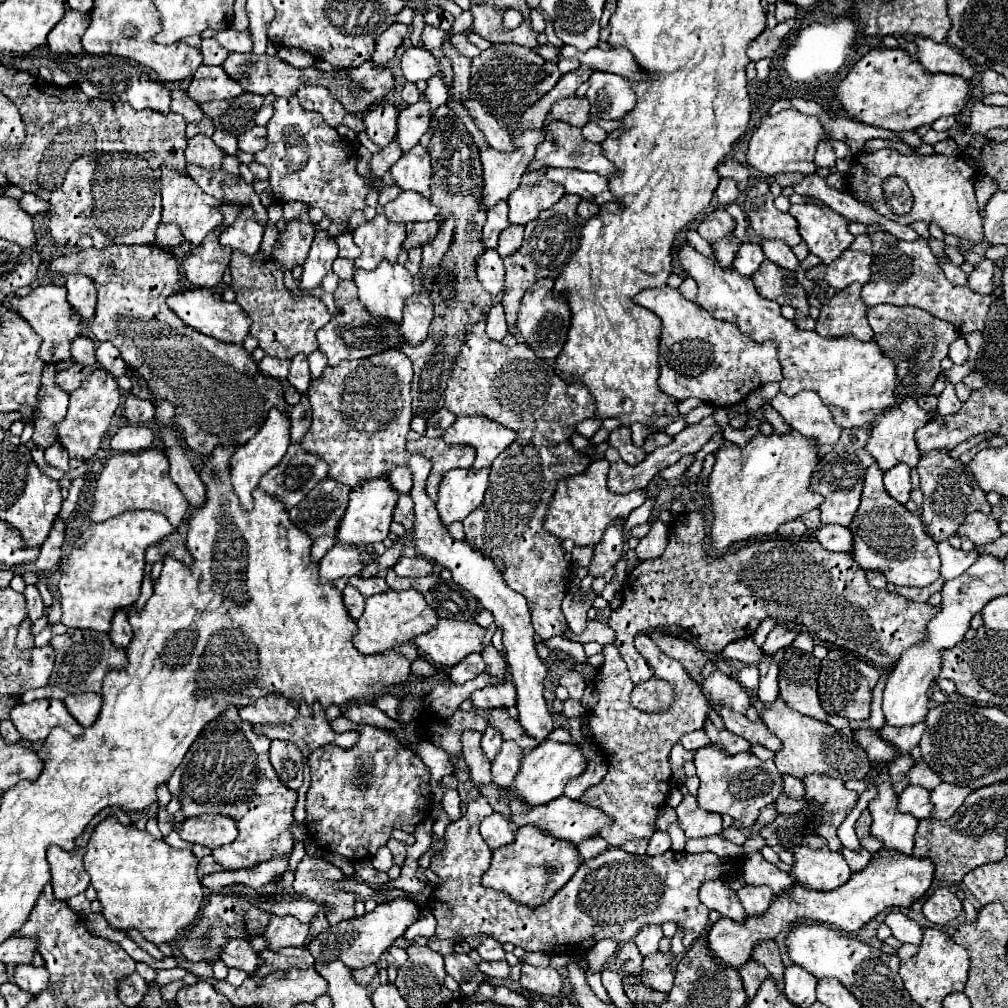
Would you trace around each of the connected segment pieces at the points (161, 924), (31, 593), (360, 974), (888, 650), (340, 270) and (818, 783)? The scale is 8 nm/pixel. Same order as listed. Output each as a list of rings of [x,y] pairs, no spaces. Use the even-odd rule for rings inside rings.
[[[114,816],[96,826],[84,854],[84,868],[98,892],[108,924],[120,930],[138,928],[154,944],[174,940],[200,912],[204,888],[196,874],[198,864],[200,860],[192,850],[174,850],[166,840],[138,830],[134,824],[120,824]]]
[[[26,586],[24,596],[26,596],[26,606],[28,606],[28,616],[30,616],[32,622],[36,622],[44,614],[42,597],[38,594],[38,590],[34,586]]]
[[[372,964],[366,966],[366,968],[362,968],[362,970],[354,970],[354,978],[358,980],[358,984],[364,984],[364,986],[370,984],[370,980],[372,980],[374,974],[376,974],[376,968]]]
[[[702,512],[678,514],[678,520],[670,522],[666,552],[656,560],[640,562],[622,584],[622,606],[610,614],[608,626],[614,630],[618,646],[633,683],[646,682],[653,676],[653,670],[634,646],[640,632],[648,628],[682,628],[688,632],[702,650],[722,652],[724,646],[740,638],[748,638],[756,632],[758,624],[772,616],[778,624],[786,624],[798,630],[810,632],[816,640],[830,642],[838,648],[846,648],[862,656],[864,660],[892,668],[908,646],[918,644],[926,632],[928,620],[940,610],[940,606],[930,606],[928,602],[912,602],[898,592],[876,590],[868,584],[866,572],[852,560],[848,552],[828,552],[816,540],[782,540],[770,538],[764,542],[746,544],[738,550],[728,550],[720,556],[710,556],[704,548],[706,540],[706,518]]]
[[[338,258],[332,264],[332,270],[340,276],[340,278],[352,278],[354,276],[354,262],[348,258]]]
[[[810,774],[802,782],[806,788],[806,808],[802,814],[808,818],[808,828],[824,836],[830,850],[840,850],[842,842],[838,840],[836,830],[854,808],[858,794],[848,790],[842,780],[830,776]]]

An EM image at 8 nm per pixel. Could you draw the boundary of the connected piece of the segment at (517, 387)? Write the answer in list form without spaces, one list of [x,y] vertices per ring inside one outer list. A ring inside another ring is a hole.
[[[484,320],[466,332],[444,396],[446,408],[456,416],[480,414],[518,432],[516,442],[492,464],[484,502],[462,524],[472,544],[506,562],[504,582],[526,596],[536,634],[542,640],[558,636],[568,628],[560,604],[566,596],[572,564],[564,558],[560,538],[548,534],[542,522],[558,480],[582,474],[590,464],[572,448],[570,440],[578,422],[594,418],[594,398],[582,382],[562,380],[552,362],[538,358],[526,344],[504,346],[490,340],[484,332]]]

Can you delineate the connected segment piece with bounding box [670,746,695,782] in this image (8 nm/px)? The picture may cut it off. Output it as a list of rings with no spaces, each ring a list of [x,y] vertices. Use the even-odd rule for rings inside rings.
[[[674,746],[672,754],[670,754],[670,764],[674,770],[674,778],[678,782],[684,782],[684,774],[682,774],[682,764],[694,759],[695,751],[684,750],[682,746]]]

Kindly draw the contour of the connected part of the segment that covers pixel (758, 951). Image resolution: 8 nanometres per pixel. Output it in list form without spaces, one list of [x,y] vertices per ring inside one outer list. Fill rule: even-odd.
[[[762,940],[762,942],[758,942],[754,946],[754,950],[752,950],[752,958],[766,966],[766,970],[770,972],[770,976],[776,980],[778,988],[782,990],[784,988],[784,982],[782,982],[784,962],[780,958],[780,952],[778,952],[778,946],[774,944],[774,940]]]

